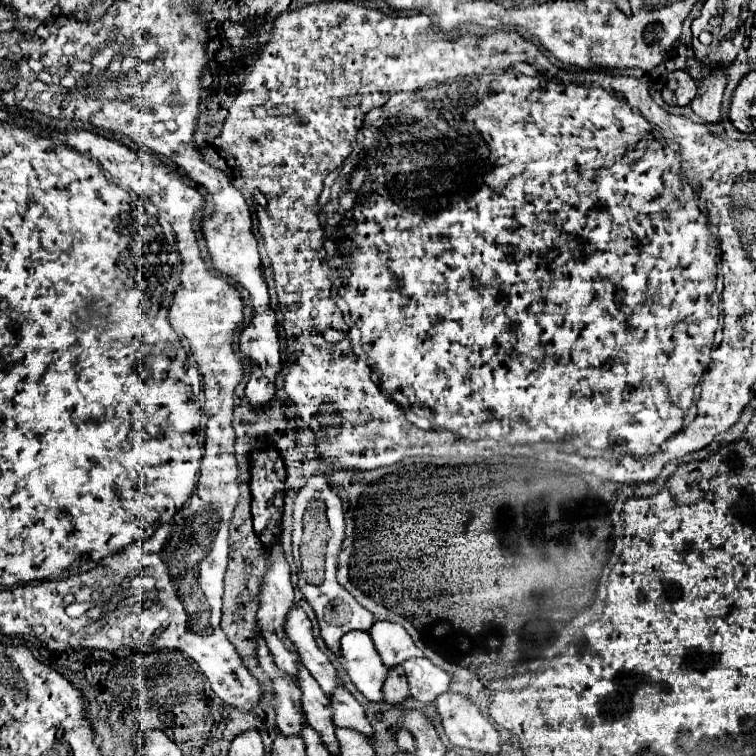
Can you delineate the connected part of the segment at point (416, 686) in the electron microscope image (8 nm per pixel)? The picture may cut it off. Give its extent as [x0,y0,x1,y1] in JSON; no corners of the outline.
[402,657,450,703]

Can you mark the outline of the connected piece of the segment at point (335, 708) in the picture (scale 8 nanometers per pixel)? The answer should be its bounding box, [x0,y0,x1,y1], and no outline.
[330,685,372,737]

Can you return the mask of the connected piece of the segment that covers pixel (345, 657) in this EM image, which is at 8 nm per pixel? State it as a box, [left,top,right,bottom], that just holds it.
[340,631,386,701]

